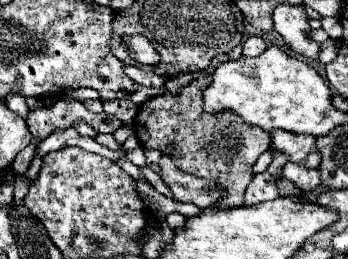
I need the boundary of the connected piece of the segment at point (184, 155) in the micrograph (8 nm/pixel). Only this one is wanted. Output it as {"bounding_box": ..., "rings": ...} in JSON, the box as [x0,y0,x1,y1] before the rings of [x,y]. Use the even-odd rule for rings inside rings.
{"bounding_box":[134,79,270,211],"rings":[[[198,79],[198,81],[192,81],[190,85],[182,87],[180,93],[176,93],[176,95],[164,93],[164,95],[148,99],[146,103],[140,105],[140,111],[134,119],[134,131],[136,131],[136,137],[142,147],[158,149],[158,151],[162,151],[162,155],[172,157],[174,165],[180,171],[190,173],[200,179],[214,181],[222,189],[222,197],[212,207],[216,207],[220,211],[228,211],[228,209],[240,207],[244,203],[244,189],[254,175],[252,167],[254,167],[258,155],[270,147],[270,135],[266,131],[260,131],[260,127],[248,127],[248,123],[244,123],[244,119],[240,119],[240,115],[232,115],[232,111],[220,111],[220,115],[208,115],[206,111],[202,111],[204,109],[204,101],[202,101],[204,87],[206,87],[206,83],[202,85],[202,79]],[[170,145],[174,145],[172,151],[168,151]]]}

